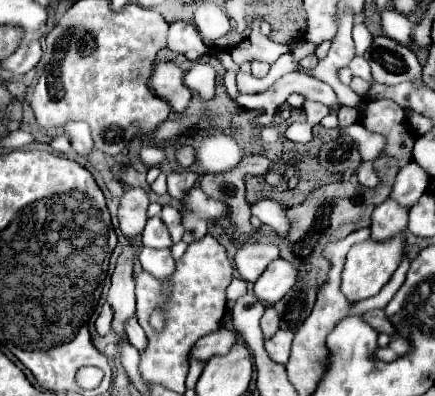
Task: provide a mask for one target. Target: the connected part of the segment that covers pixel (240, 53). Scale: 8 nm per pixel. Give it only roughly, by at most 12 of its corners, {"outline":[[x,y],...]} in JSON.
{"outline":[[259,18],[251,22],[251,48],[230,51],[234,62],[263,60],[273,64],[284,53],[303,46],[261,36]]}

